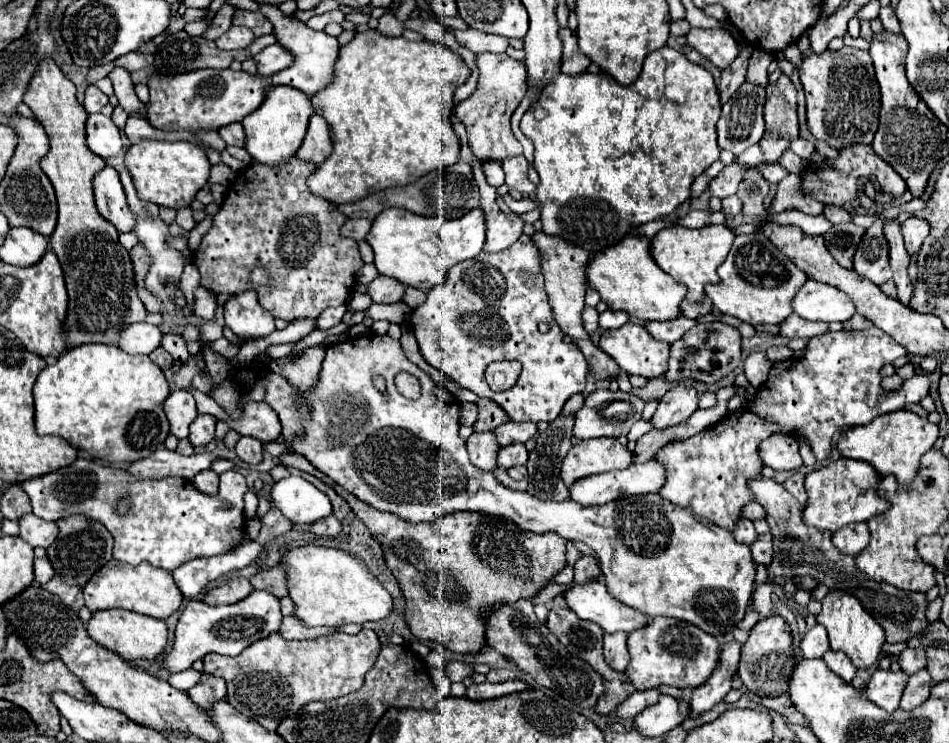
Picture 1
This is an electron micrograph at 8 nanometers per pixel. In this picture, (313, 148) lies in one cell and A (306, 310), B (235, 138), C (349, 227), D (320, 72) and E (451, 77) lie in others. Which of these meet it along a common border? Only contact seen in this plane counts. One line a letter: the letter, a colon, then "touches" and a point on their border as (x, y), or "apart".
A: touches (306, 160)
B: apart
C: apart
D: apart
E: touches (330, 136)

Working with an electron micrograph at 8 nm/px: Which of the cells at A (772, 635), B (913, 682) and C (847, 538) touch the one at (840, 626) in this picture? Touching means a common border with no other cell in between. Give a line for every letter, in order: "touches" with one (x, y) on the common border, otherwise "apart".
A: apart
B: apart
C: apart

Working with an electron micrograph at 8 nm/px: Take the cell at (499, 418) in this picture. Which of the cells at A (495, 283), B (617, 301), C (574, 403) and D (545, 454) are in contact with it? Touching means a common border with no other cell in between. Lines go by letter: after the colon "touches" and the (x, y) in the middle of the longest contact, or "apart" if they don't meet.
A: touches (497, 403)
B: apart
C: apart
D: apart

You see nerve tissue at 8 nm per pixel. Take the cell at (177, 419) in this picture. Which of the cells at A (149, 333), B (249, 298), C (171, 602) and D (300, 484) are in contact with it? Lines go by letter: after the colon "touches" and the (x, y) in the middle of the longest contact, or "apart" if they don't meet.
A: apart
B: apart
C: apart
D: apart

